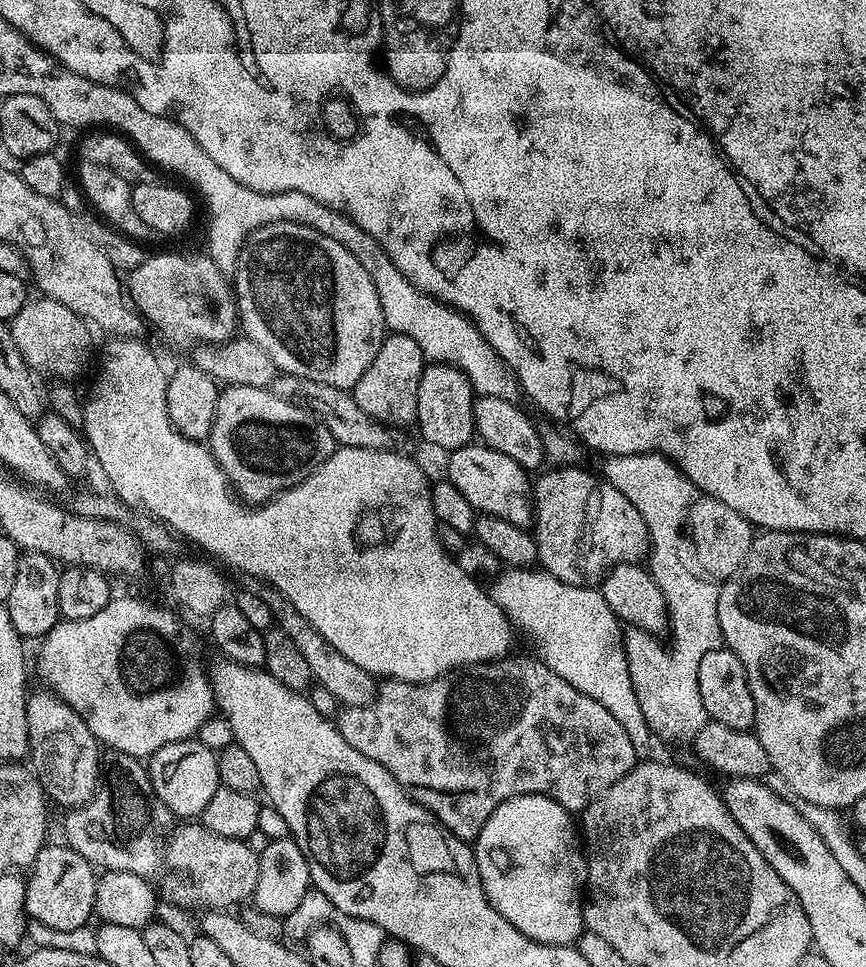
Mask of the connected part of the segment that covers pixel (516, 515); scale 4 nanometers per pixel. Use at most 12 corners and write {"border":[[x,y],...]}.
{"border":[[483,442],[447,453],[446,479],[477,513],[528,528],[534,484]]}

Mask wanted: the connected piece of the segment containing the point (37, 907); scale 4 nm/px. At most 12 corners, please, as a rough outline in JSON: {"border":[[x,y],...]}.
{"border":[[45,843],[26,876],[36,924],[93,919],[97,869],[67,843]]}

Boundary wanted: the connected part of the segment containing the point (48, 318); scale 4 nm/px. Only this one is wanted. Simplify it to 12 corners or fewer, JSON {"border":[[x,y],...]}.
{"border":[[29,299],[10,321],[37,373],[87,366],[93,329],[62,302]]}

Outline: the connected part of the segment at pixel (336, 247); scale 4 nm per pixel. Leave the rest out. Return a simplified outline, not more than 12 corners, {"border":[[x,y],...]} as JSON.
{"border":[[306,226],[252,233],[238,324],[350,390],[386,339],[370,274]]}

